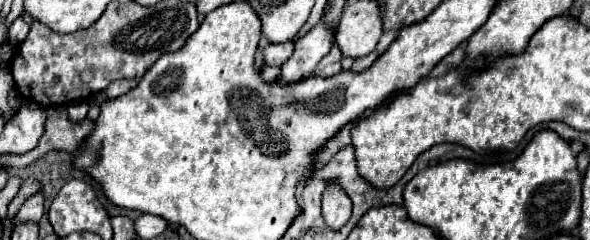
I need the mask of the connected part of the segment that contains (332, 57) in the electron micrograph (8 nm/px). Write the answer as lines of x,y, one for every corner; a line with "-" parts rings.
332,44
330,52
318,62
316,70
314,70
314,76
320,76
320,78
328,78
328,76
334,76
342,70
340,66
340,60
342,60
342,52
338,48
338,44

